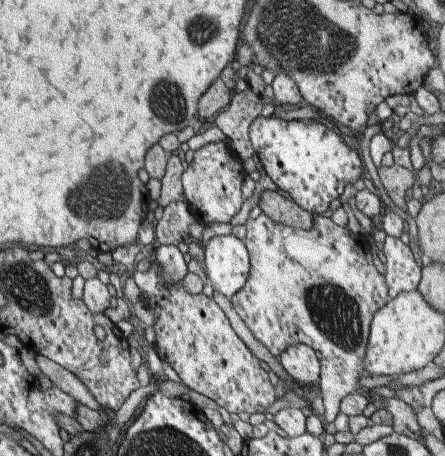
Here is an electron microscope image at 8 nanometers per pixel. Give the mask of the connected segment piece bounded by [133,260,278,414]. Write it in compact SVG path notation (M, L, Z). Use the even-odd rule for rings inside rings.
M156 260L151 261L146 272L133 273L133 279L142 292L143 303L154 313L156 340L153 346L158 360L167 361L188 388L208 395L230 414L265 412L278 400L268 372L236 335L224 311L212 297L204 292L191 294L182 280L166 284Z

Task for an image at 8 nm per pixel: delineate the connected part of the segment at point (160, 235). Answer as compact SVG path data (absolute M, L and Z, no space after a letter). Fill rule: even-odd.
M170 202L162 218L154 225L156 240L162 245L177 245L190 239L190 226L196 218L190 212L187 202Z

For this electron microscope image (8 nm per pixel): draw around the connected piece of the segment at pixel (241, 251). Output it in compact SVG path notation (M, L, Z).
M235 235L212 237L203 248L205 252L204 271L213 290L218 290L228 299L238 292L250 276L250 256L244 242Z

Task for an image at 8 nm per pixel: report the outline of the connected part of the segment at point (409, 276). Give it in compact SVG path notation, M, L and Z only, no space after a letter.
M386 235L383 247L389 299L396 298L401 292L417 290L421 267L416 263L410 246L401 239Z

